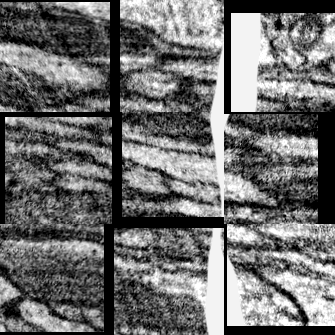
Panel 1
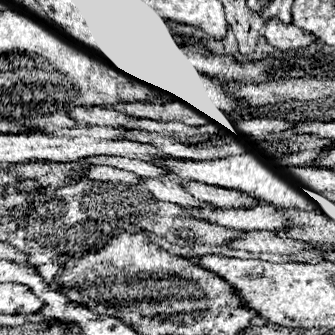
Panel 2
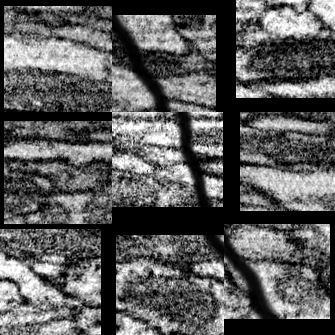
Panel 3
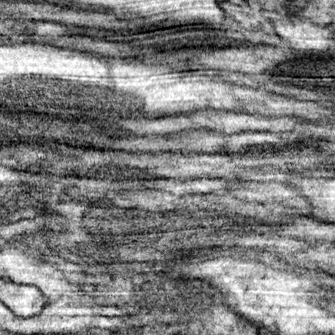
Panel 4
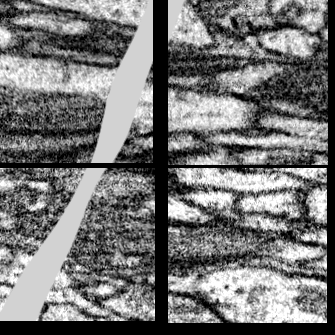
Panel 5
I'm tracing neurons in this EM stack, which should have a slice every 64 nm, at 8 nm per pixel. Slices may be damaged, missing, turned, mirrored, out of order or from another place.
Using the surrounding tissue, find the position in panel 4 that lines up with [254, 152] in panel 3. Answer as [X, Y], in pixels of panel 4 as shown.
[275, 160]

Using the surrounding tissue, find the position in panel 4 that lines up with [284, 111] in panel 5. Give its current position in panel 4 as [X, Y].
[292, 94]

